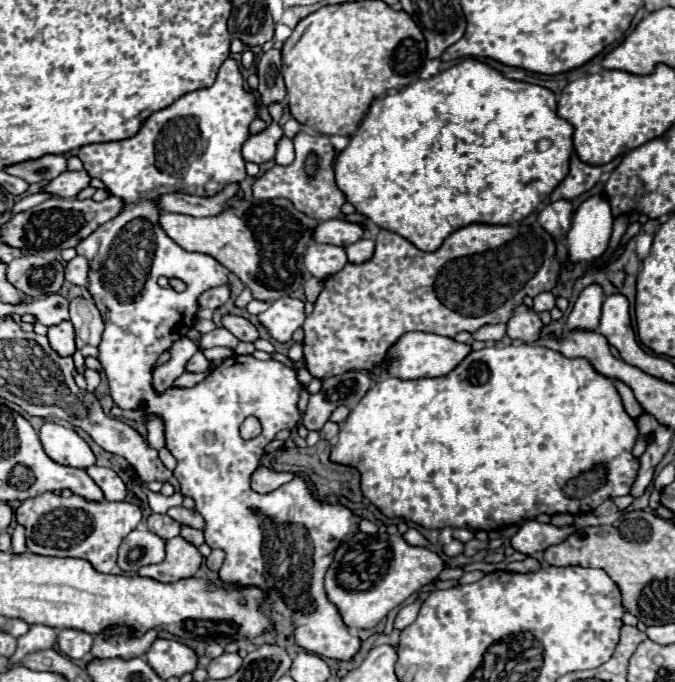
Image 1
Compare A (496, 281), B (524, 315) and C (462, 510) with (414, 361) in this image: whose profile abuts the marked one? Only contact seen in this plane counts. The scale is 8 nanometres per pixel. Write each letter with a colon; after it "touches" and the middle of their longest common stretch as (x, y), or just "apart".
A: touches (413, 331)
B: apart
C: touches (431, 376)

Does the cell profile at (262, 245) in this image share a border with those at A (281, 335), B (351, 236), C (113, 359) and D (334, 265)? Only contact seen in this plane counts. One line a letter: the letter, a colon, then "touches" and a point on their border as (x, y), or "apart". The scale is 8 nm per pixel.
A: touches (281, 297)
B: touches (315, 231)
C: touches (186, 249)
D: touches (305, 249)

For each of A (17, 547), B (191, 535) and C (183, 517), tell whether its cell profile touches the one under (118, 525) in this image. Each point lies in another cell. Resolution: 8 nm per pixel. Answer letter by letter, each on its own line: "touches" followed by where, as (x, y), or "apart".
A: touches (24, 535)
B: apart
C: apart

